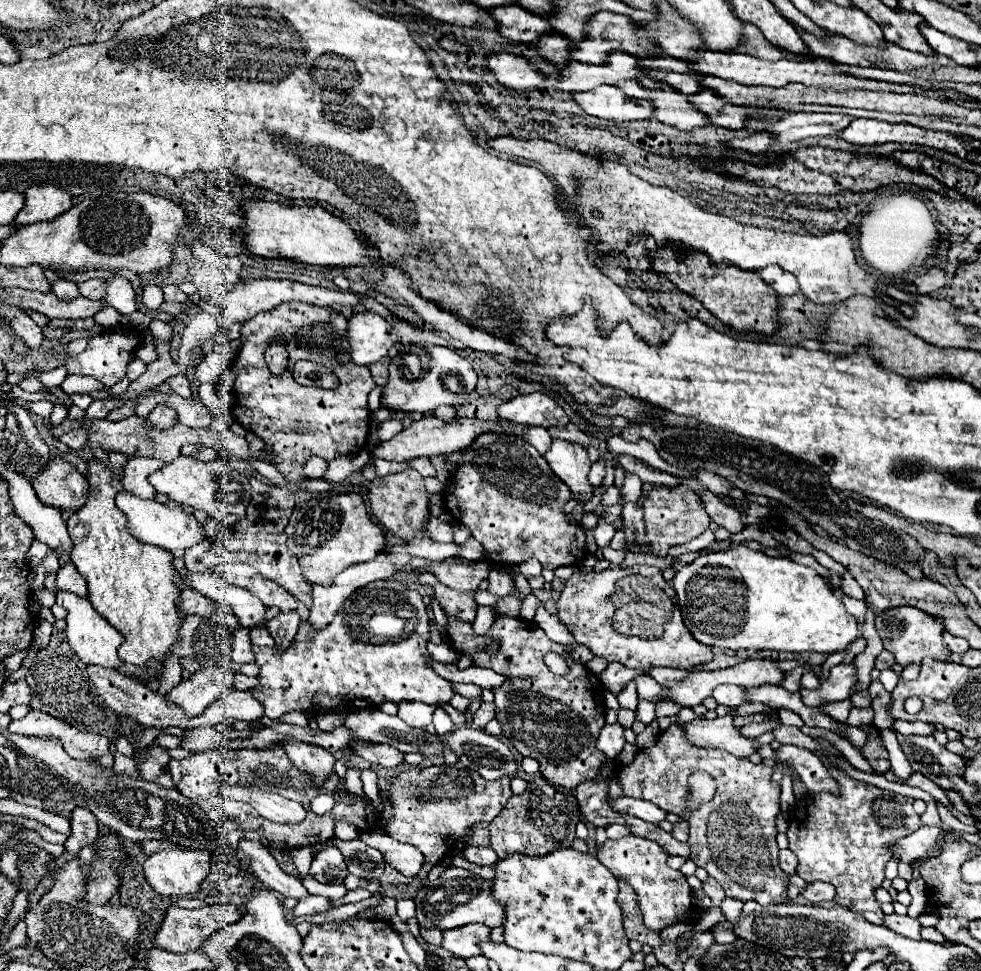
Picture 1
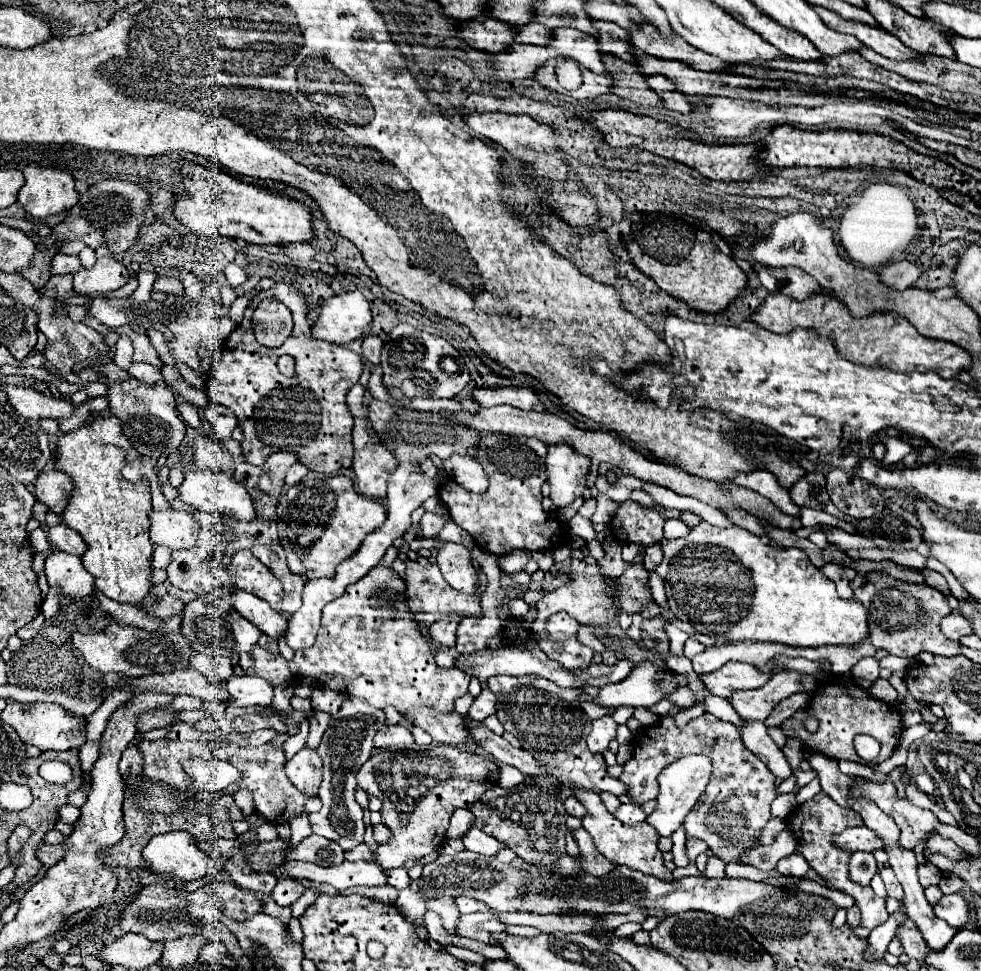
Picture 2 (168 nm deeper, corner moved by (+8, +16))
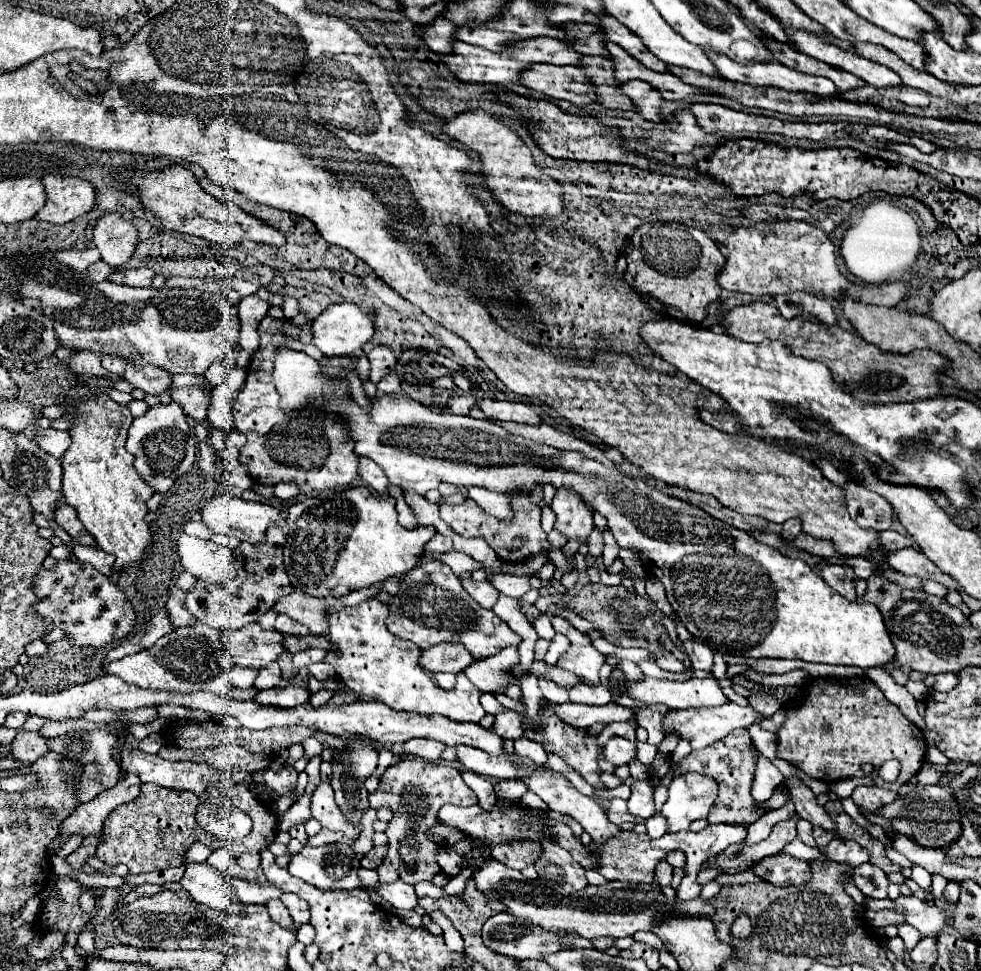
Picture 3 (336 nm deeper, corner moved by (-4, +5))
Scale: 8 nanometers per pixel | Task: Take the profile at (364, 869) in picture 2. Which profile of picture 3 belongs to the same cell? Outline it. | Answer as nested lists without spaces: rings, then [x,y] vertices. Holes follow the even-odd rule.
[[[378,881],[374,887],[368,887],[364,883],[360,883],[360,889],[364,891],[376,891],[382,899],[386,899],[388,903],[392,903],[396,909],[414,909],[416,907],[416,893],[414,893],[414,887],[408,885],[408,883],[400,883],[400,881],[394,881],[394,883],[384,883],[384,881]]]

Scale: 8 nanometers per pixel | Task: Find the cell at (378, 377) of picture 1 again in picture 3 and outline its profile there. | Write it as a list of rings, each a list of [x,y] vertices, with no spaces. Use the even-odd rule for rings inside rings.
[[[376,345],[376,347],[368,353],[368,359],[370,359],[370,367],[372,367],[370,381],[372,381],[374,385],[378,385],[382,377],[386,377],[386,375],[390,375],[390,373],[394,371],[396,357],[394,357],[392,349],[386,347],[386,345]]]

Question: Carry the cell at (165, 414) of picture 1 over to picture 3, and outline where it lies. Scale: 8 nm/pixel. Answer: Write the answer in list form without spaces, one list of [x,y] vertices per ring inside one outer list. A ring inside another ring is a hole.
[[[172,401],[168,405],[160,403],[160,405],[152,405],[146,411],[146,415],[136,417],[128,431],[126,451],[136,457],[136,461],[134,461],[136,471],[148,483],[152,483],[152,487],[158,493],[166,493],[174,485],[174,481],[192,467],[192,463],[196,459],[194,433],[190,433],[188,417],[184,415],[182,407],[176,401]]]

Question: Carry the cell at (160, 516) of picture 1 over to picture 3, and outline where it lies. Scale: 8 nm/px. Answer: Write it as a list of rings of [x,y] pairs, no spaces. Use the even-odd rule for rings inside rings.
[[[182,533],[176,539],[176,551],[182,567],[196,579],[204,579],[208,583],[220,583],[236,577],[232,551],[226,547],[218,551],[218,545],[214,541],[204,541]]]

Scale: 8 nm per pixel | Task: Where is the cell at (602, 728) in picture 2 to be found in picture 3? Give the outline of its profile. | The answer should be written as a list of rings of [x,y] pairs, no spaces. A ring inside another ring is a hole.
[[[612,737],[604,745],[602,755],[606,761],[610,761],[614,767],[618,767],[622,763],[630,763],[632,759],[636,759],[636,747],[634,747],[634,743],[630,743],[624,737]]]

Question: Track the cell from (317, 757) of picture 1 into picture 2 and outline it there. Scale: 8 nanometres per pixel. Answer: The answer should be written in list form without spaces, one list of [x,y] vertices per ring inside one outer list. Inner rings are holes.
[[[308,746],[302,748],[290,762],[286,762],[286,774],[290,782],[310,798],[318,796],[318,788],[322,782],[322,764],[316,750]]]

